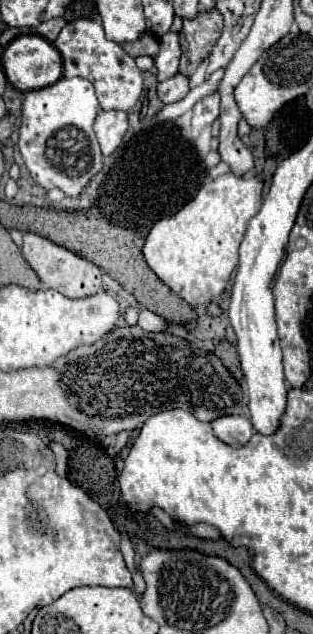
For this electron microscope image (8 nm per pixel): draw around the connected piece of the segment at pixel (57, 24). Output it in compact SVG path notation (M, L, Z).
M57 17L57 19L49 19L49 21L41 23L39 27L31 29L31 33L39 33L39 35L45 37L47 41L55 41L57 35L59 35L59 31L63 29L63 25L65 25L65 19L63 19L63 17Z

